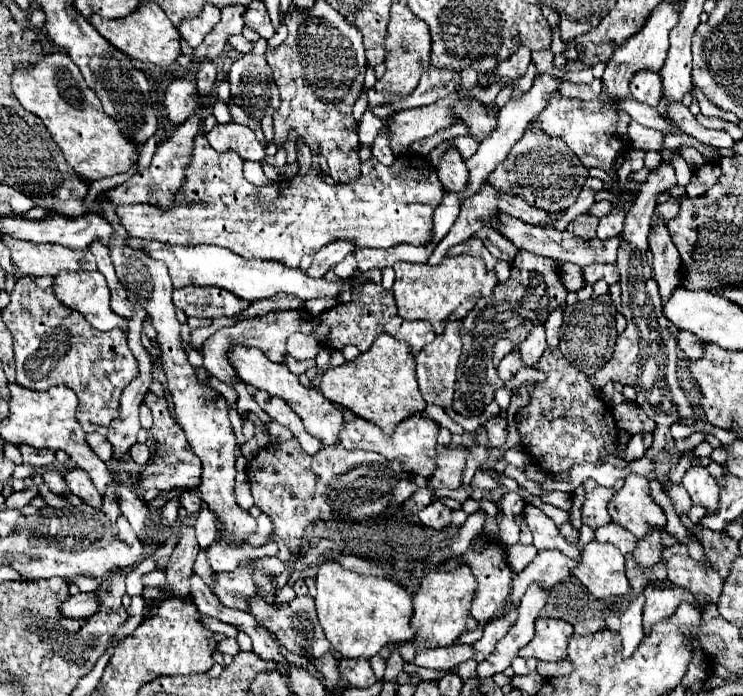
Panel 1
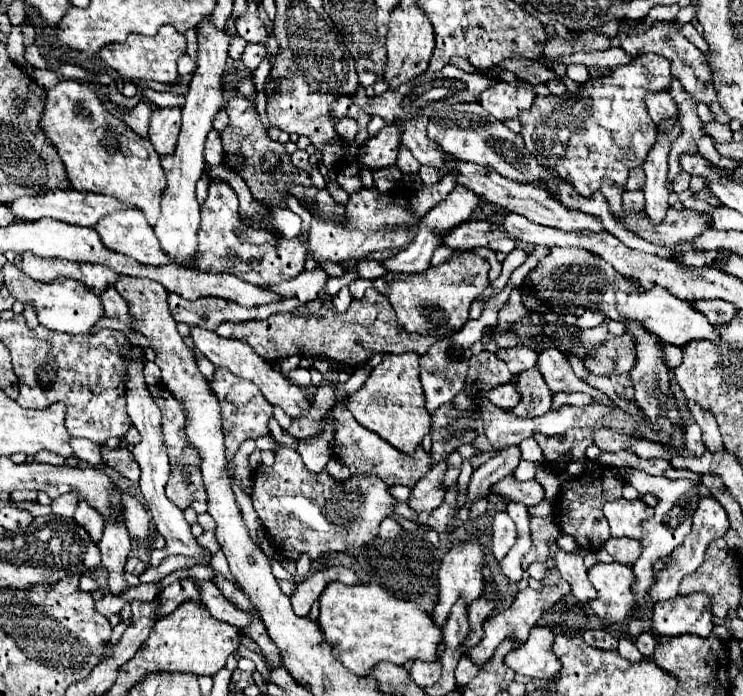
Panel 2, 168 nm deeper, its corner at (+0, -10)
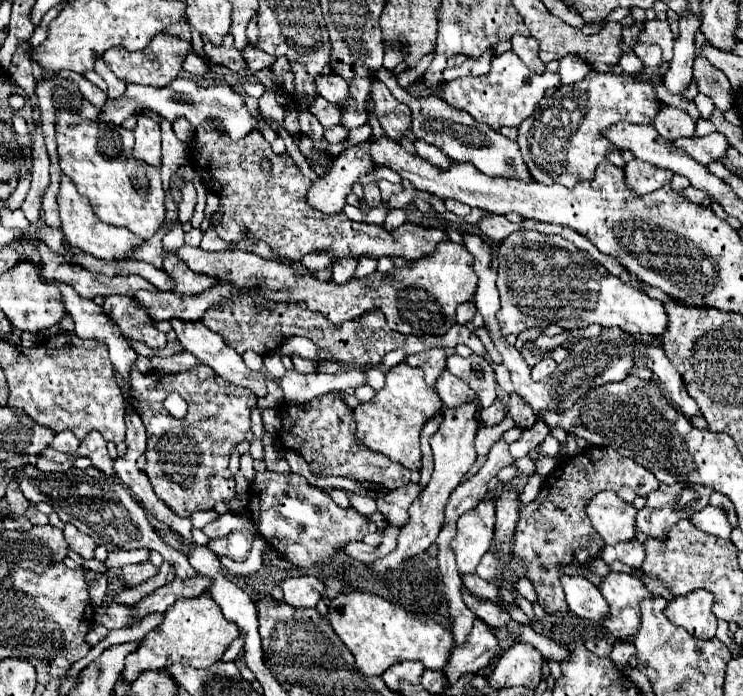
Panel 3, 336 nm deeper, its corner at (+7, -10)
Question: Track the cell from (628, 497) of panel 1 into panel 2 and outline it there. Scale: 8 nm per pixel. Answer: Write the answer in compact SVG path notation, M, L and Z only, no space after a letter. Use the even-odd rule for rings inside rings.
M618 498L618 500L606 502L604 516L610 524L612 536L628 536L628 538L640 540L642 538L640 522L652 516L652 508L642 498L636 498L636 500Z

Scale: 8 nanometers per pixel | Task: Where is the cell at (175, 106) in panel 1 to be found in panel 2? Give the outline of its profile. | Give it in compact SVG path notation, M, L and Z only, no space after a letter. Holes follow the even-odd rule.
M156 108L150 122L148 140L158 154L172 154L180 134L180 108Z

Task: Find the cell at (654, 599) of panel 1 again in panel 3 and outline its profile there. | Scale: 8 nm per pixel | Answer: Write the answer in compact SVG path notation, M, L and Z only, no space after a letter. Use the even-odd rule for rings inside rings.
M695 590L687 596L677 596L669 602L665 614L675 624L685 628L691 636L701 640L715 638L717 618L711 610L713 594L707 590Z

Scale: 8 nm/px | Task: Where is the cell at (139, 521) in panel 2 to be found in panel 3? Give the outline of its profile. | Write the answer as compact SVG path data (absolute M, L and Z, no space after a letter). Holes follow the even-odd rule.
M27 466L15 478L19 480L23 494L31 502L51 504L63 522L77 526L77 530L81 530L83 534L89 534L97 546L107 546L107 552L133 550L133 548L147 546L151 550L157 550L167 562L171 562L175 566L177 578L191 578L197 574L185 554L171 548L157 536L157 532L153 530L153 526L147 520L143 506L137 504L137 500L131 496L131 492L127 488L123 488L119 482L115 482L113 478L105 478L97 468L93 468L93 466L89 466L85 470L71 468L65 474L45 474L33 466Z

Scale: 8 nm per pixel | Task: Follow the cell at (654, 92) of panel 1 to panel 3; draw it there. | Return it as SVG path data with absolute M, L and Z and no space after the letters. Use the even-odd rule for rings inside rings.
M663 104L663 108L659 110L657 120L653 120L653 126L667 140L681 138L681 136L685 138L695 136L695 120L687 112L667 104Z

